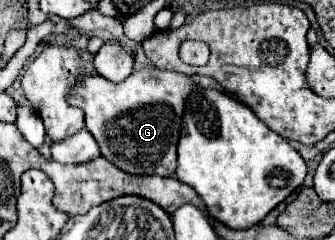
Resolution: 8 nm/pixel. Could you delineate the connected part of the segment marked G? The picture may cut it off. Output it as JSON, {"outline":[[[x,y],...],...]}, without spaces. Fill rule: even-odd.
{"outline":[[[157,68],[133,72],[119,84],[83,70],[81,80],[67,96],[67,102],[85,112],[85,128],[95,136],[101,156],[111,164],[127,174],[173,176],[183,106],[195,86],[197,84],[183,74]]]}

